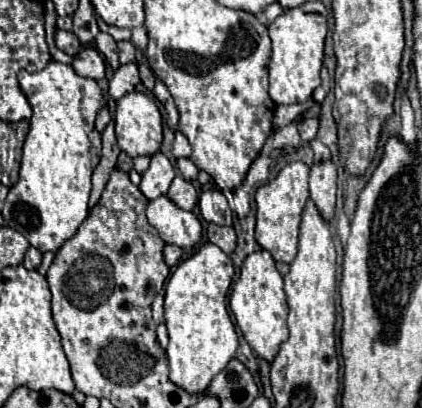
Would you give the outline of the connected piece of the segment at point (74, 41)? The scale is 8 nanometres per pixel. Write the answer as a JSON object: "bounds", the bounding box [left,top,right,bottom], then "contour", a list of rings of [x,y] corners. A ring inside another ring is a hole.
{"bounds":[55,29,81,55],"contour":[[[57,29],[55,43],[57,43],[57,47],[59,47],[63,53],[67,53],[67,55],[77,55],[79,49],[81,49],[79,39],[77,39],[71,31],[61,31],[61,29]]]}

